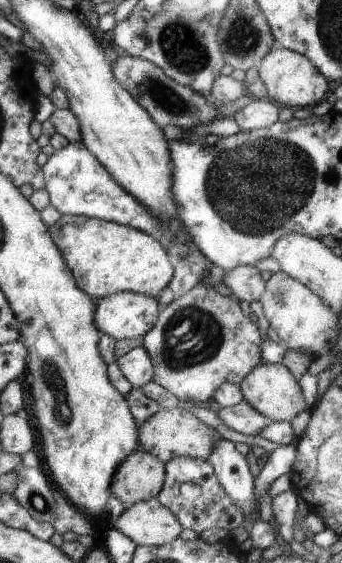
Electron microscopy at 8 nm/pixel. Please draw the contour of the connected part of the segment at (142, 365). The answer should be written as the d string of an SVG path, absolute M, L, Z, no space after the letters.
M143 344L119 357L117 362L124 377L134 388L140 388L153 381L153 363Z

